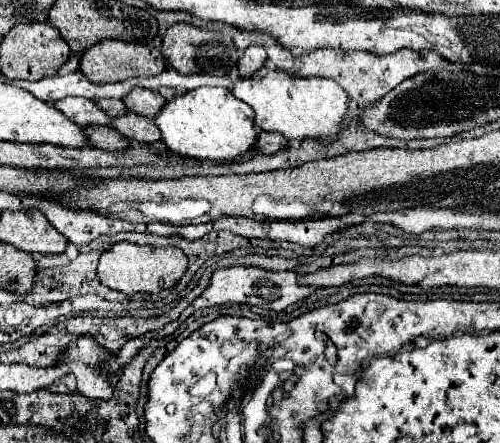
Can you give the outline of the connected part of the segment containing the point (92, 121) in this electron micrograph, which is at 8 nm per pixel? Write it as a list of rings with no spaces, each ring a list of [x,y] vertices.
[[[66,97],[58,103],[54,103],[54,107],[58,111],[62,111],[68,119],[72,119],[74,123],[88,127],[88,125],[112,125],[112,119],[98,107],[94,105],[94,101],[88,99],[78,99],[78,97]]]

